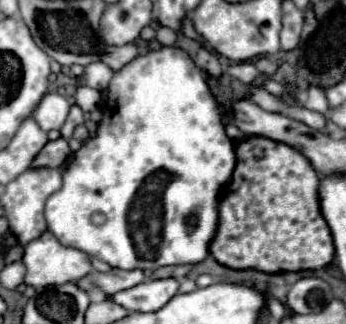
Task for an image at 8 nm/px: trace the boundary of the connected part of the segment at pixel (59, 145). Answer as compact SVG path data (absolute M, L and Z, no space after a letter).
M64 137L50 141L34 159L32 167L62 167L70 155L68 141Z

